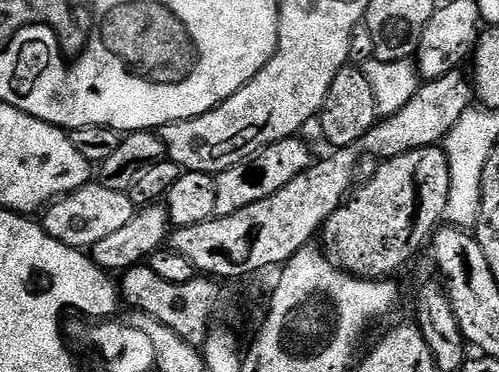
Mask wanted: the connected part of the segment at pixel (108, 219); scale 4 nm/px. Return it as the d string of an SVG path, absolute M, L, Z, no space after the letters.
M91 181L70 195L54 200L45 208L40 222L42 228L56 241L69 247L89 249L96 245L96 241L104 241L104 237L124 229L124 225L132 221L135 210L135 205L127 192L104 189L104 185Z

